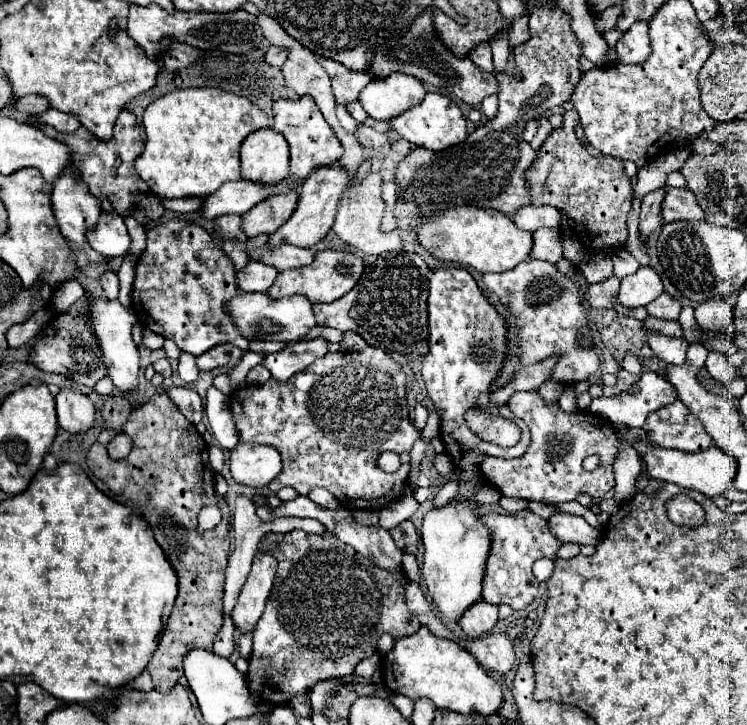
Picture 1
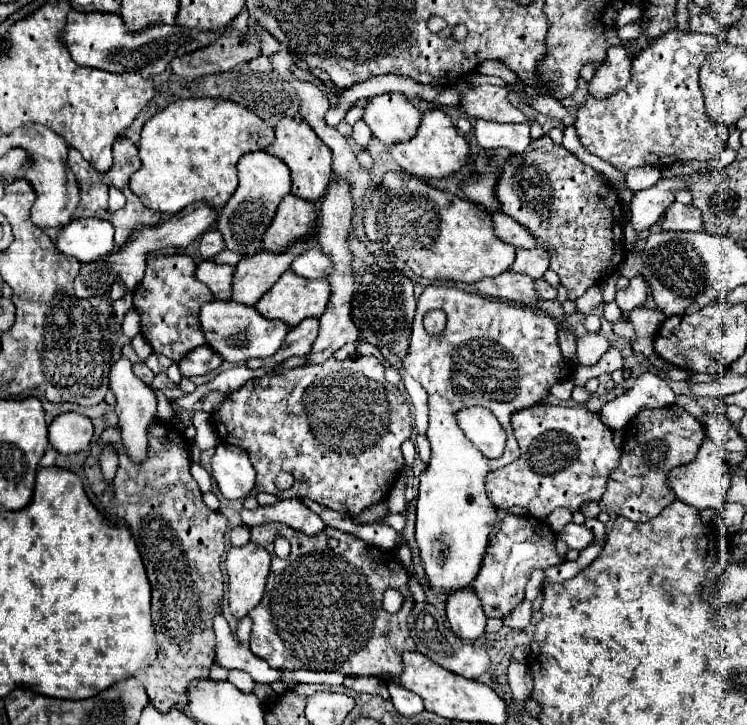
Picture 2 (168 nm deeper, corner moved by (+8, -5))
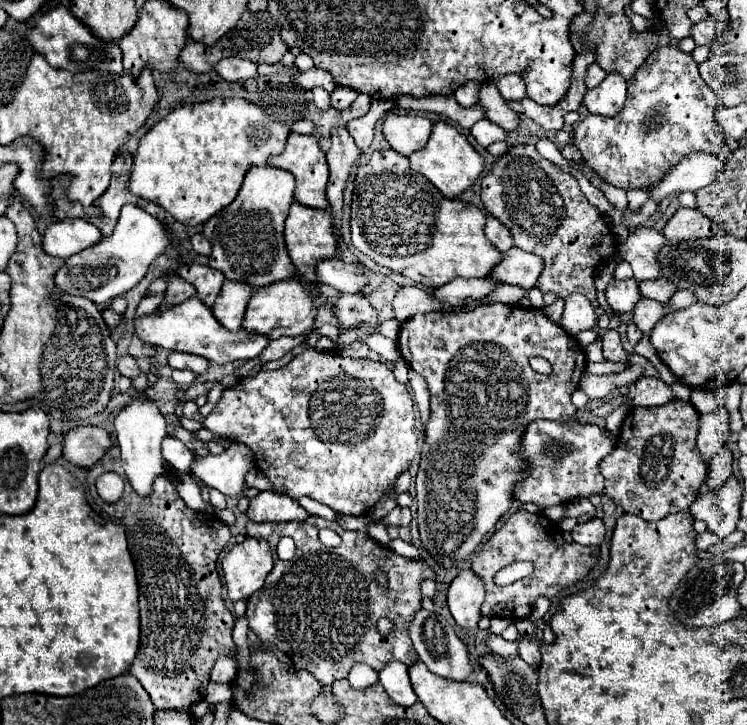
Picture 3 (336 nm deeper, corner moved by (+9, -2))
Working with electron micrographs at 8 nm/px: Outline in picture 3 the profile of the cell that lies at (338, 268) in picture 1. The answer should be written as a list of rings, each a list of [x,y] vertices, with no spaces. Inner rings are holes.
[[[281,280],[265,288],[259,288],[251,296],[243,316],[243,328],[251,334],[269,336],[271,340],[281,336],[301,336],[313,328],[315,314],[317,314],[315,300],[311,298],[307,286],[303,286],[299,280]]]

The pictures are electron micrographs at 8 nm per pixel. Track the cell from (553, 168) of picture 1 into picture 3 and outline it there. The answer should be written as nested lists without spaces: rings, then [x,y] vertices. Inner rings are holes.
[[[519,144],[485,174],[481,202],[487,214],[507,226],[517,248],[543,258],[545,270],[537,280],[537,288],[543,294],[553,292],[559,298],[567,298],[579,292],[591,300],[593,308],[599,308],[593,284],[595,272],[603,260],[615,254],[617,242],[601,212],[587,202],[571,174],[559,172],[533,144]]]

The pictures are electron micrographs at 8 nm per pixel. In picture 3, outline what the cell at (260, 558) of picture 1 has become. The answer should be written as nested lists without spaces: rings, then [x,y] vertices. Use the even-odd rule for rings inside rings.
[[[245,538],[241,544],[235,544],[223,556],[221,568],[223,568],[223,576],[225,576],[225,586],[227,586],[229,598],[233,602],[237,602],[241,598],[249,598],[253,592],[257,592],[265,584],[265,578],[273,568],[271,548],[269,548],[267,540],[263,540],[263,538]]]

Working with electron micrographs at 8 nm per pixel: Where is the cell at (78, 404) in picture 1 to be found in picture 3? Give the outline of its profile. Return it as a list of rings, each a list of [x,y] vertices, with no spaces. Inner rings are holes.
[[[79,426],[65,434],[63,458],[77,468],[93,468],[113,446],[111,434],[97,426]]]

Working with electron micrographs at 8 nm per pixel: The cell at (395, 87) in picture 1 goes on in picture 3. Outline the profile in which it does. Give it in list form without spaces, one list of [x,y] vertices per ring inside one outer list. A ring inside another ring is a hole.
[[[389,114],[383,122],[383,134],[393,150],[403,156],[411,156],[411,152],[419,152],[425,148],[433,122],[421,116],[395,116]]]

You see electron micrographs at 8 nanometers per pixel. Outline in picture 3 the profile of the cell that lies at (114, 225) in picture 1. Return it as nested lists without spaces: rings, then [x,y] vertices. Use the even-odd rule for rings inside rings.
[[[79,218],[63,220],[47,226],[43,234],[43,250],[49,256],[59,256],[67,260],[75,252],[81,252],[99,240],[101,240],[101,232],[91,222]]]

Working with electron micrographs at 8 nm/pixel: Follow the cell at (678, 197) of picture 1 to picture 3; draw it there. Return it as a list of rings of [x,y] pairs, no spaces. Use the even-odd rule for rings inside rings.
[[[679,208],[673,214],[673,218],[667,222],[667,226],[663,228],[663,234],[669,244],[677,244],[683,240],[721,236],[721,228],[713,224],[709,218],[705,218],[699,210]]]

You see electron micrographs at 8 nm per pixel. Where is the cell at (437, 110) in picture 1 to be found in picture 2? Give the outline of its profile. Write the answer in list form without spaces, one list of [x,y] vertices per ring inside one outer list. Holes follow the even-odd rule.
[[[428,109],[422,115],[420,127],[408,143],[394,143],[390,147],[390,153],[394,161],[404,169],[410,171],[412,175],[422,175],[422,177],[446,177],[450,173],[456,173],[460,165],[468,157],[468,143],[466,139],[458,133],[454,127],[452,119],[442,111],[442,109]]]

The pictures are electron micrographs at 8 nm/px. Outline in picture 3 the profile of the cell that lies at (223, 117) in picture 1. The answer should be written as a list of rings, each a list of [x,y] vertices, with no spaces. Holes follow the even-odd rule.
[[[213,98],[201,104],[183,104],[171,110],[165,120],[157,122],[139,142],[129,188],[135,196],[165,208],[177,222],[199,226],[235,200],[251,166],[265,166],[269,156],[283,152],[287,134],[291,134],[287,124],[269,120],[259,106],[243,98]]]

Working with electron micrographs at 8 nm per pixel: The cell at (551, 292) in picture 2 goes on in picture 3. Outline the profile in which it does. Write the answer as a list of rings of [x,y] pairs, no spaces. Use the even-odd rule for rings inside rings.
[[[499,286],[497,292],[493,292],[493,296],[487,296],[483,304],[505,304],[505,306],[515,306],[527,292],[523,292],[521,288],[515,286]]]

